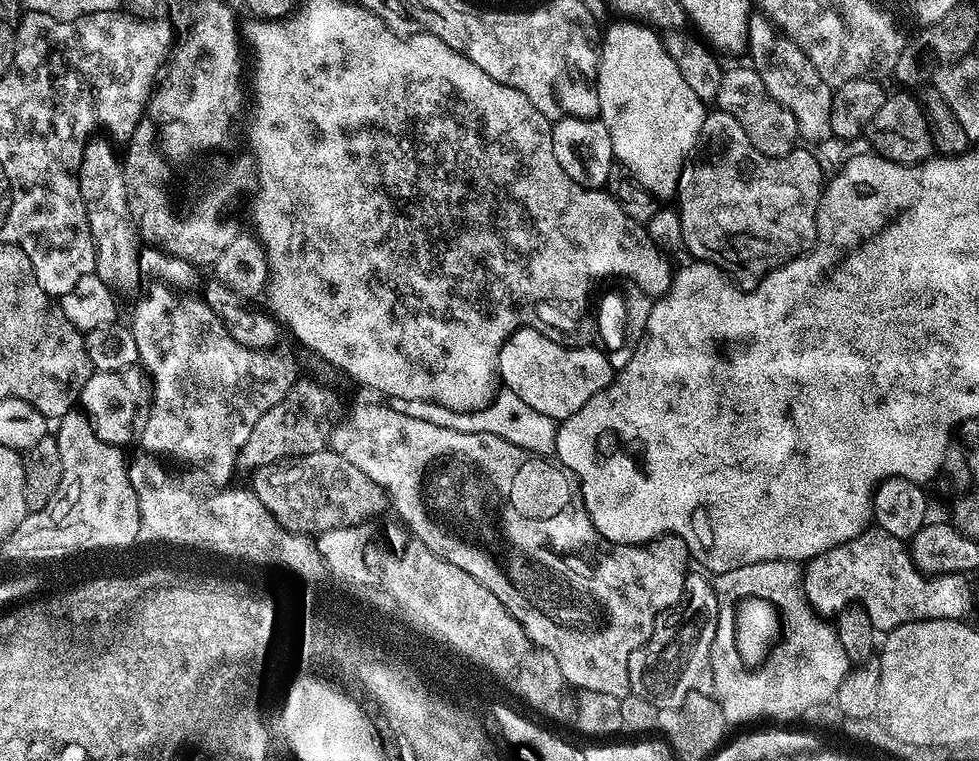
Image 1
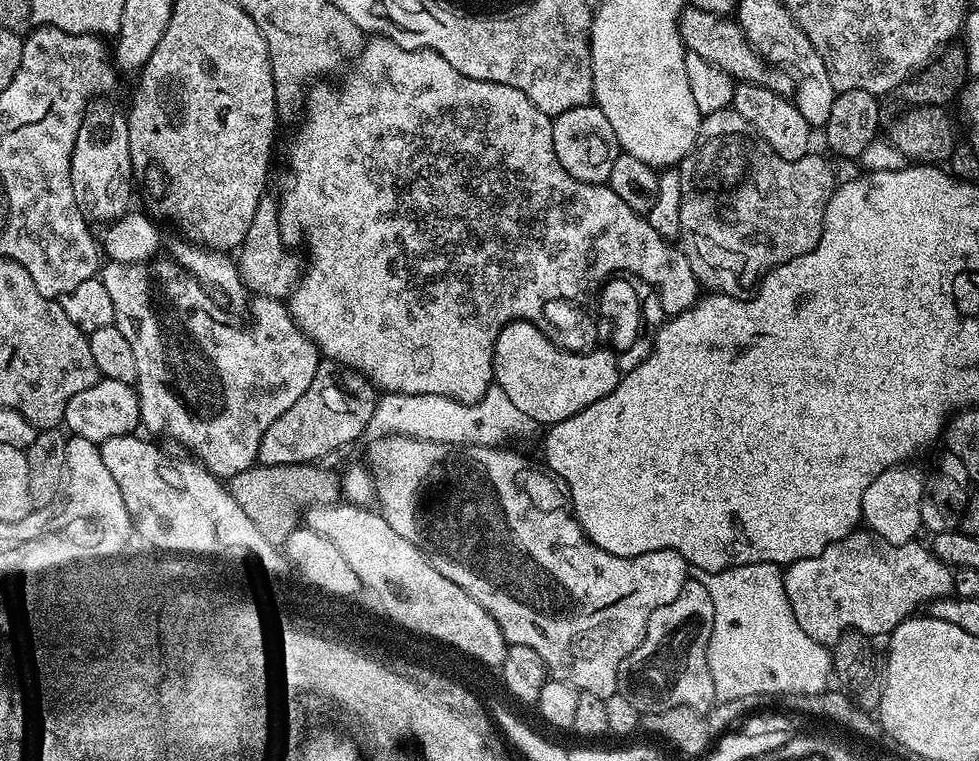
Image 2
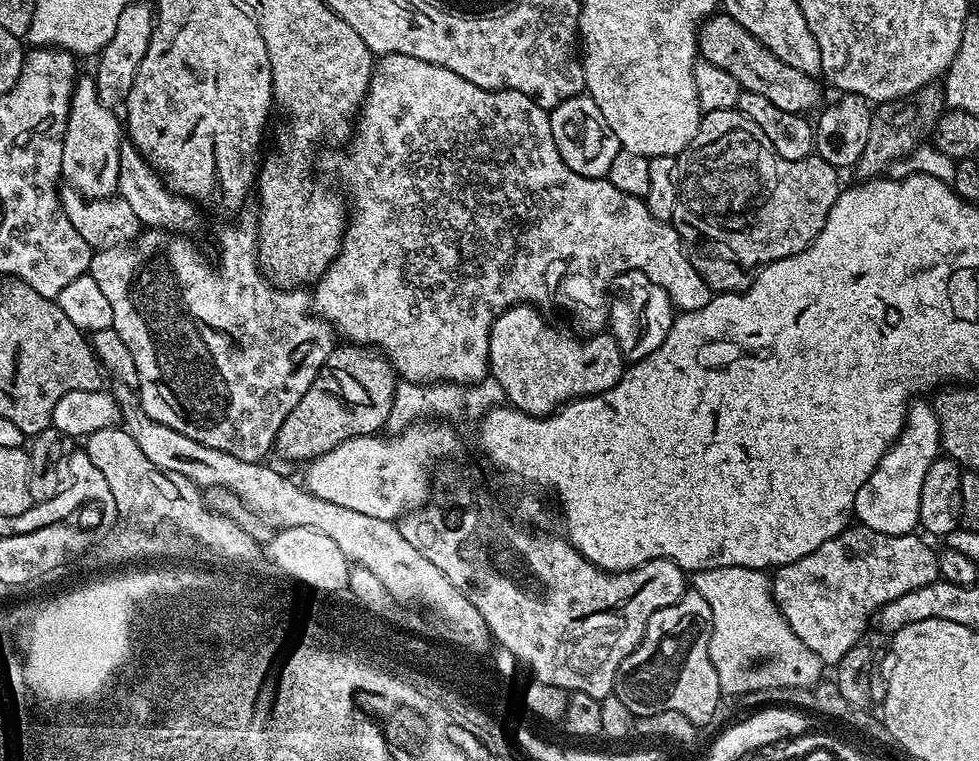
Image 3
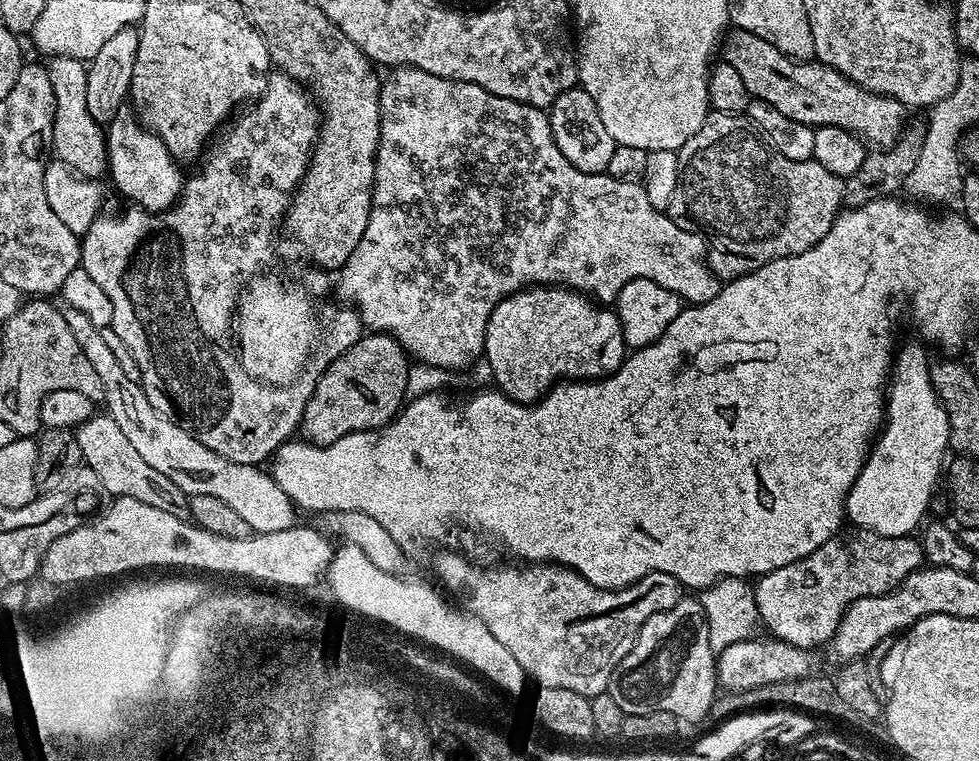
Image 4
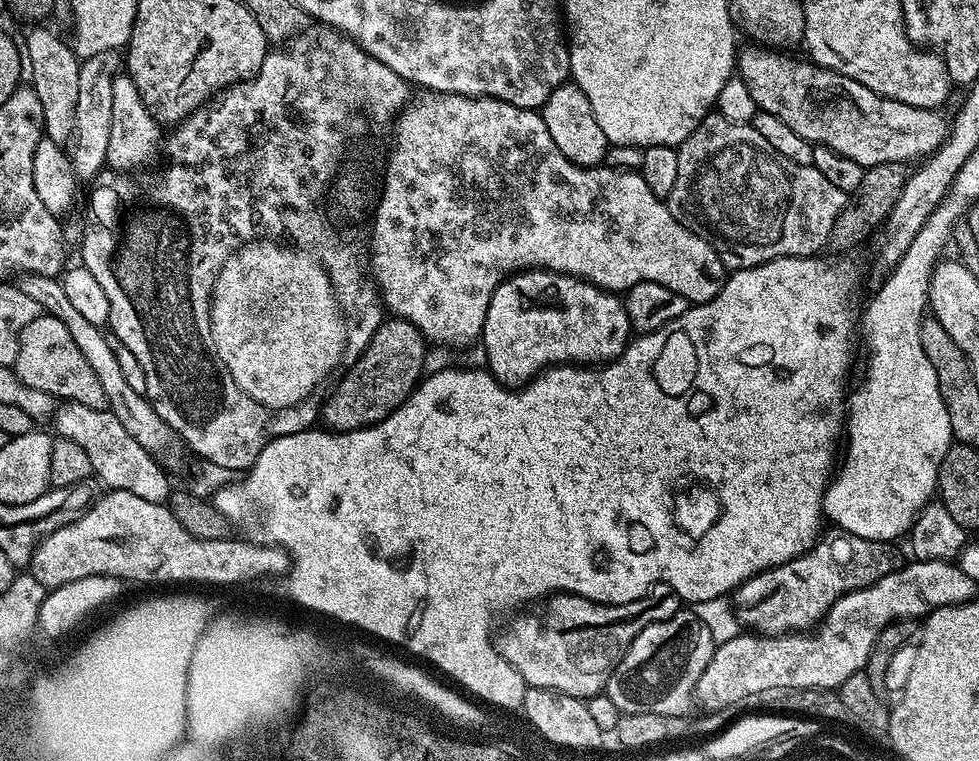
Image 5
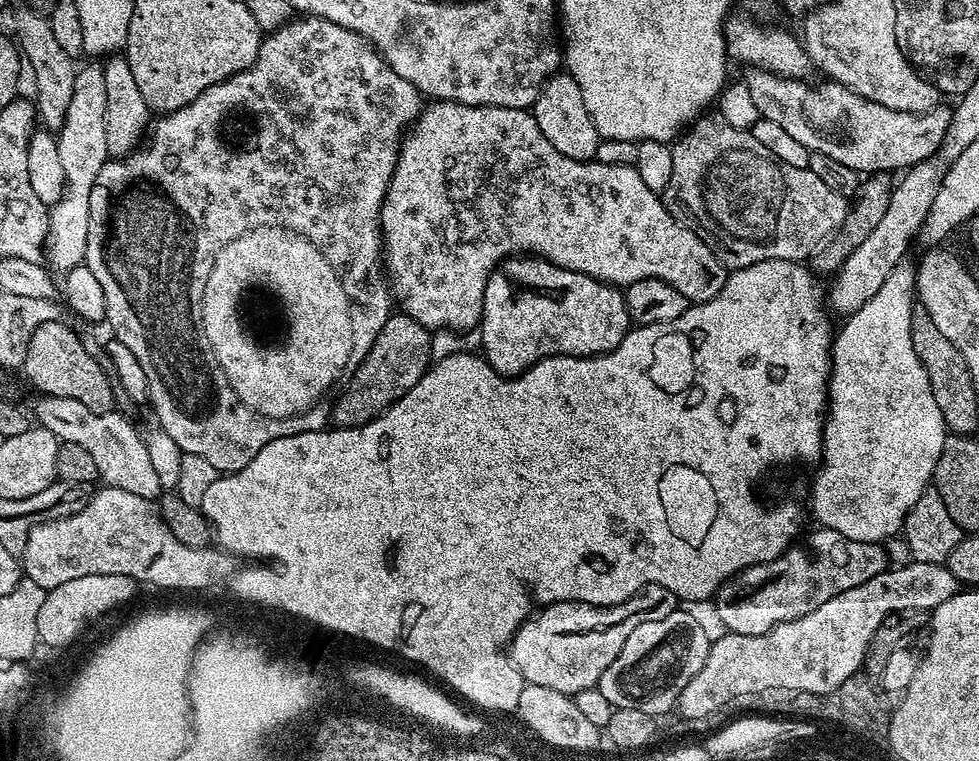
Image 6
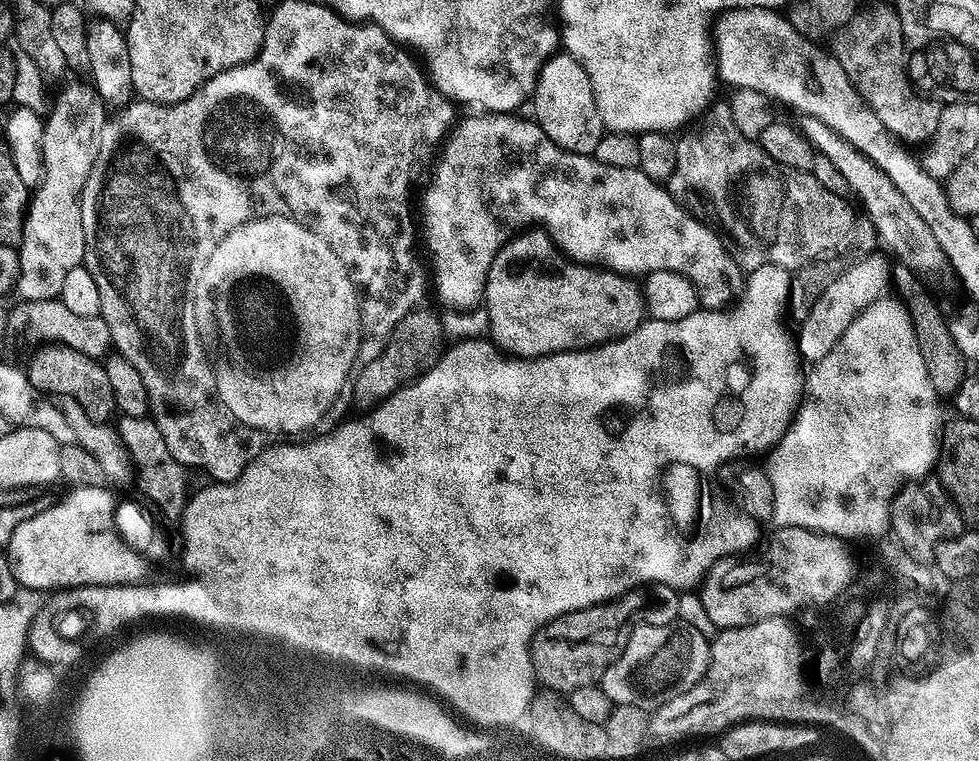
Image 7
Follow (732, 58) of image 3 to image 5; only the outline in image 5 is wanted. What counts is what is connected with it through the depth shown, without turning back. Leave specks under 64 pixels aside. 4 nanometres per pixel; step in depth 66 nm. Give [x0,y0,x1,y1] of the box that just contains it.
[736,44,948,167]

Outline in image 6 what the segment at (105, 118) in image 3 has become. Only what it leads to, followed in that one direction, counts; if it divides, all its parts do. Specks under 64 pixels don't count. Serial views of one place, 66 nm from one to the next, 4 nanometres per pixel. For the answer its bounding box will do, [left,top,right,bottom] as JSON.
[14,6,78,130]

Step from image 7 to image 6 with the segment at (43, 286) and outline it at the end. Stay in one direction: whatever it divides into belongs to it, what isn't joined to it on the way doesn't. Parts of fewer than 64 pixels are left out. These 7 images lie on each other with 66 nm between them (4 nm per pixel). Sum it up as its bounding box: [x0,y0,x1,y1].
[46,63,110,274]

